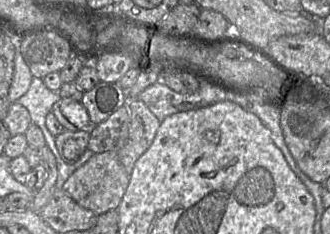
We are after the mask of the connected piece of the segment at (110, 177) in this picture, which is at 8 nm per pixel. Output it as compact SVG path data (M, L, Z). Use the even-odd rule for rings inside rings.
M114 151L94 153L82 166L65 181L62 190L80 206L97 215L116 209L129 184L129 174Z

